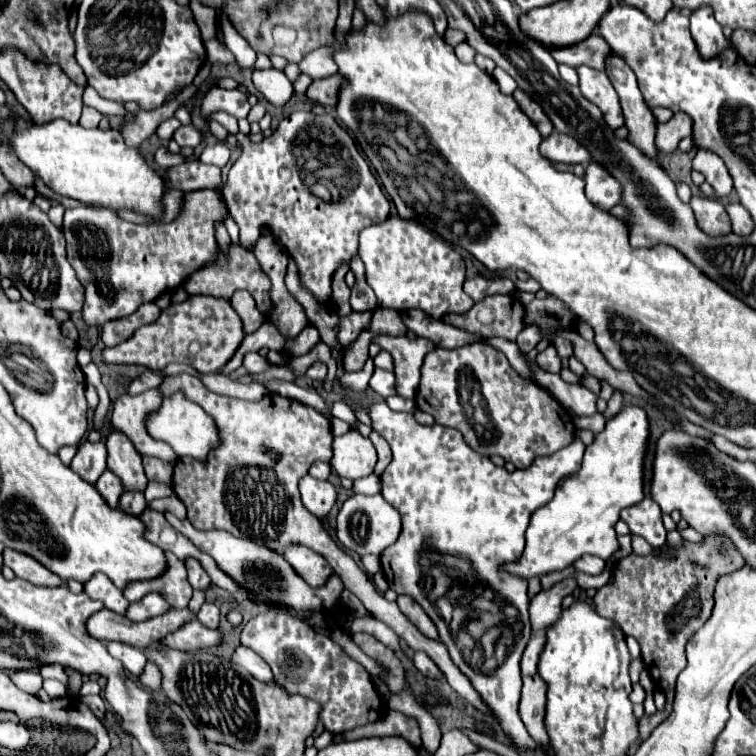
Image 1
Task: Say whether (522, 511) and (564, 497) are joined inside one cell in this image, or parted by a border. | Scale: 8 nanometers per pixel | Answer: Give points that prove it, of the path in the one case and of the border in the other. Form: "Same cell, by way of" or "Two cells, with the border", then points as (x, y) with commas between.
Two cells, with the border (525, 539), (525, 532), (529, 528), (530, 519), (534, 511), (544, 507), (553, 499), (557, 484), (563, 478), (577, 473)

